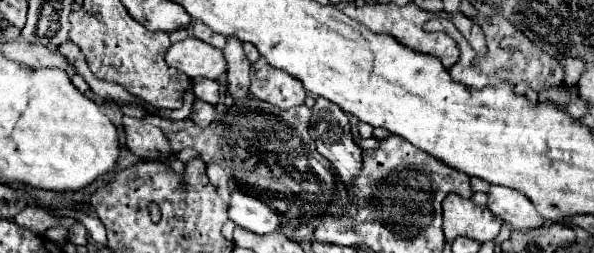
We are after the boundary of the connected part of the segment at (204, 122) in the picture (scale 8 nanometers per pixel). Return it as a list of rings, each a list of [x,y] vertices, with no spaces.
[[[196,101],[196,107],[192,107],[192,115],[190,119],[198,125],[198,127],[208,127],[212,123],[214,117],[214,107],[202,101]]]

